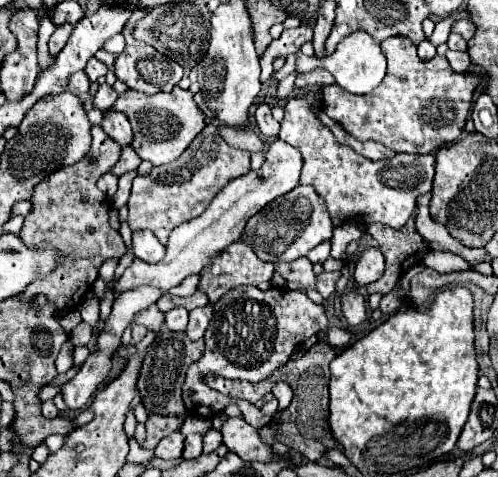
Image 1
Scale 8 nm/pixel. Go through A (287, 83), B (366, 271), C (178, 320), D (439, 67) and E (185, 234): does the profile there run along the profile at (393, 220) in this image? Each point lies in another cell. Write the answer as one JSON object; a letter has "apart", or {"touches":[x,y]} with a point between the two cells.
{"A":{"touches":[288,98]},"B":"apart","C":"apart","D":{"touches":[414,153]},"E":{"touches":[298,151]}}

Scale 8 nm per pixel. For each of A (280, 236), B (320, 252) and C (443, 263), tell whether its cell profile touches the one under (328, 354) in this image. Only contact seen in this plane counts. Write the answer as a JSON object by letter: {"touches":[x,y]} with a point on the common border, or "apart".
{"A":"apart","B":"apart","C":"apart"}

